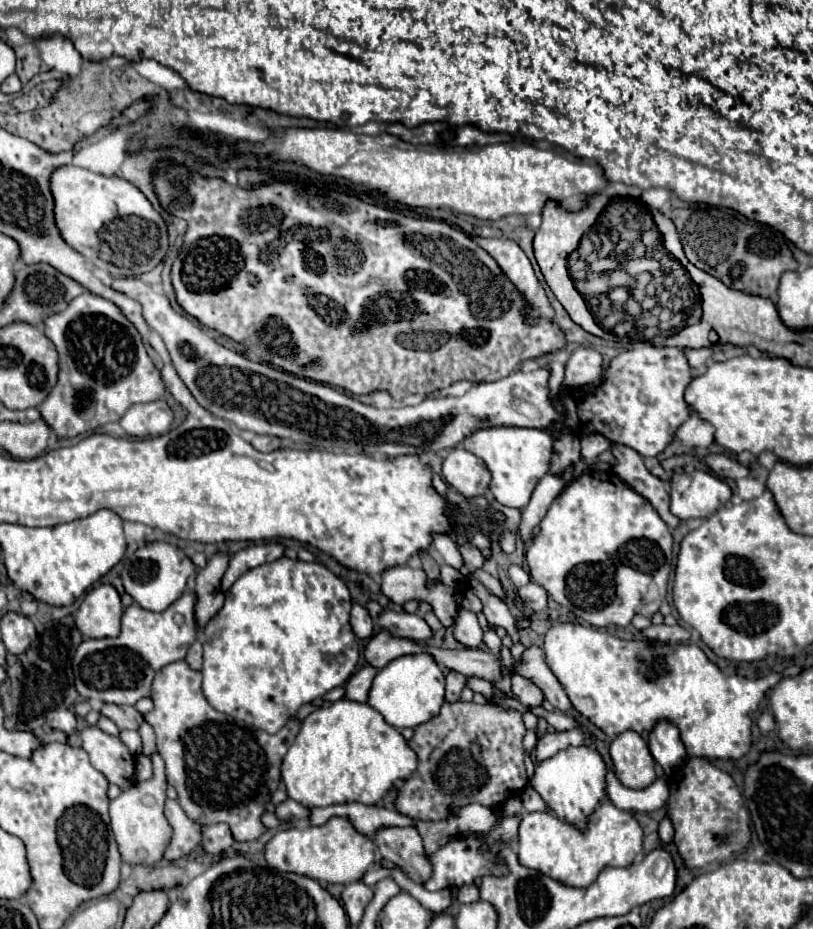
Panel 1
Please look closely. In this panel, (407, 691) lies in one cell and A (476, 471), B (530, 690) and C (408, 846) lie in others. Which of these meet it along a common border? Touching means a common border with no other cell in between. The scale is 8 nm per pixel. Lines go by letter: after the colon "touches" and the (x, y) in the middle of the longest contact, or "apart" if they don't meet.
A: apart
B: apart
C: apart

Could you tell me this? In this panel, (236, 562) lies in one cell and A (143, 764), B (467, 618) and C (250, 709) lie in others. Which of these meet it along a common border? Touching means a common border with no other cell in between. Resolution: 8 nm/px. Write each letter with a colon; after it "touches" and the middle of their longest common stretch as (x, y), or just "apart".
A: apart
B: apart
C: touches (249, 570)

